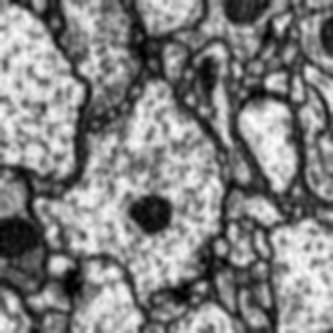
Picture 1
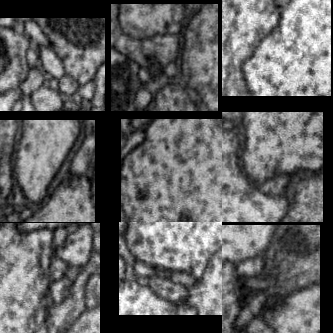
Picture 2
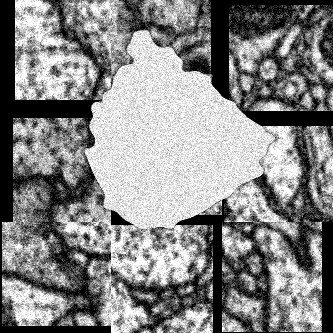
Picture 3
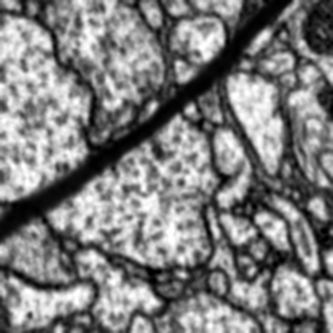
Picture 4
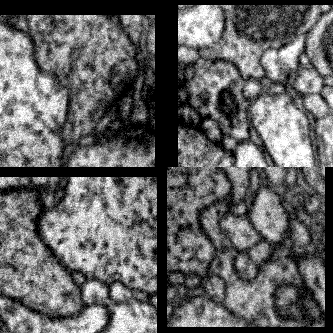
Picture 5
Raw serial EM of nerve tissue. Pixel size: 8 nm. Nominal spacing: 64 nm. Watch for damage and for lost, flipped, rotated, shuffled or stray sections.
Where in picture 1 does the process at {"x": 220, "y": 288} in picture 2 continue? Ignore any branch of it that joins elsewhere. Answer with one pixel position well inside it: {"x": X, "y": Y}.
{"x": 104, "y": 315}

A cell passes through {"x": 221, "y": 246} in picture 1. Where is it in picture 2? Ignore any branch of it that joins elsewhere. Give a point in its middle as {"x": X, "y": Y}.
{"x": 70, "y": 207}

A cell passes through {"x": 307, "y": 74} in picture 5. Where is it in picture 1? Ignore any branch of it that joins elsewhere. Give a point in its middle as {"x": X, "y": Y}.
{"x": 277, "y": 84}

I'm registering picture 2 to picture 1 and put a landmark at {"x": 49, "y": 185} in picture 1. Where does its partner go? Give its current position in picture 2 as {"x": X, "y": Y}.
{"x": 272, "y": 185}

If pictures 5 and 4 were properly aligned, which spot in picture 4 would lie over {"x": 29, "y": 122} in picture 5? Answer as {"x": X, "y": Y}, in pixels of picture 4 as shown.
{"x": 53, "y": 124}

